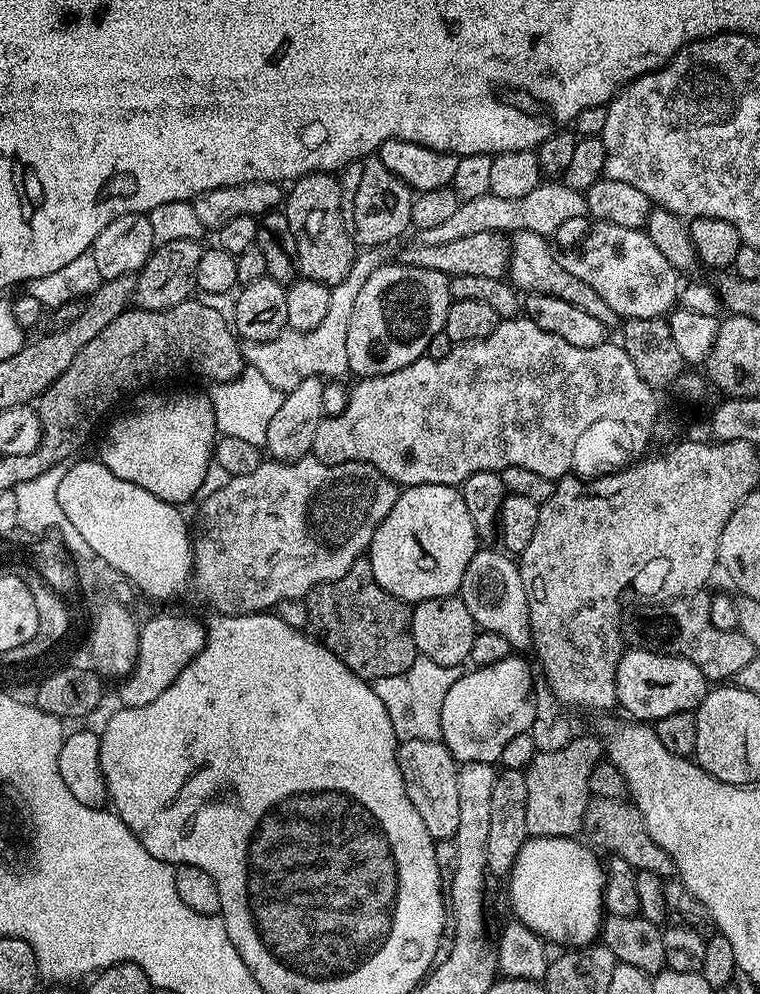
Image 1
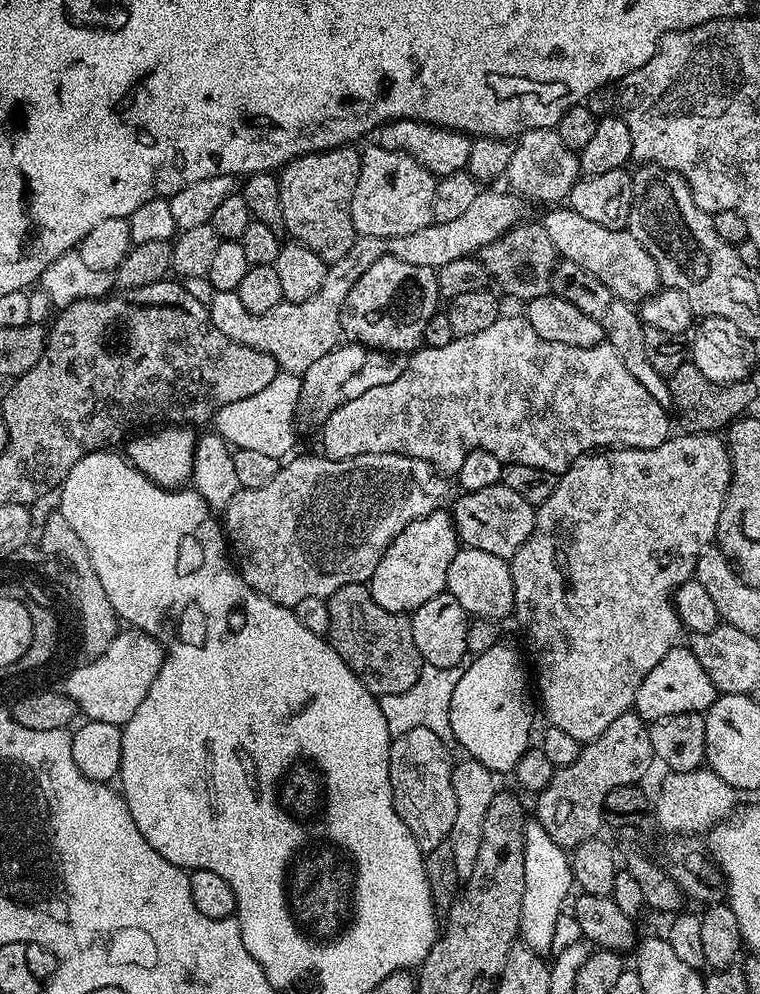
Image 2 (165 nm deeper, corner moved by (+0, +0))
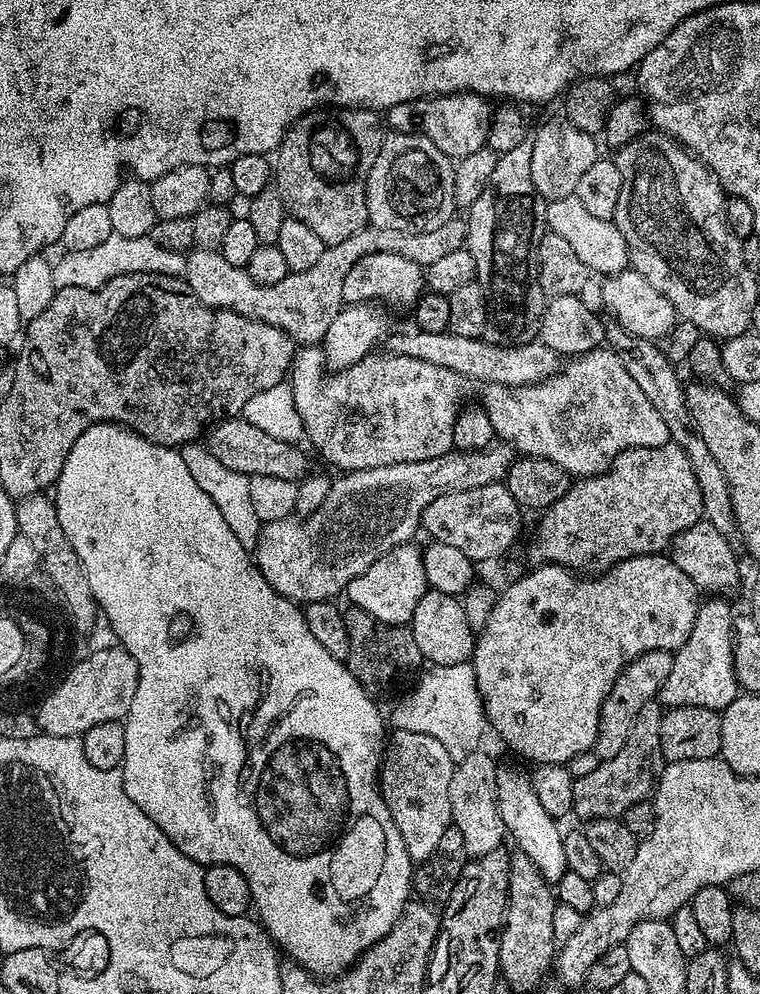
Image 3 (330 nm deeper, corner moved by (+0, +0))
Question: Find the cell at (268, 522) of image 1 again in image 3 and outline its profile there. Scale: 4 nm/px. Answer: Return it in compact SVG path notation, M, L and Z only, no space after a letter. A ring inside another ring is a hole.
M493 442L478 452L450 451L445 456L430 458L426 462L404 462L394 466L376 466L370 470L354 470L337 475L332 480L330 494L311 516L275 520L264 524L254 547L254 559L260 572L280 596L305 606L319 600L332 600L347 589L358 574L370 570L390 550L409 543L412 535L422 528L424 511L434 498L447 492L474 490L478 486L499 484L508 475L514 459L512 445Z

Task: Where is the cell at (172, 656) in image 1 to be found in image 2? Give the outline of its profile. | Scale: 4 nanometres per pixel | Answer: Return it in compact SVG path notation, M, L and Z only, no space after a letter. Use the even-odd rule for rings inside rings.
M128 626L117 638L116 644L108 647L108 656L104 660L96 660L89 668L79 668L76 676L70 677L67 686L70 694L76 696L76 700L83 702L84 708L92 711L92 716L100 716L101 722L123 726L128 723L130 718L134 718L134 710L138 710L138 706L142 706L142 698L146 698L150 686L154 686L154 678L158 678L158 670L162 670L165 655L166 649L161 641L146 634L140 628Z

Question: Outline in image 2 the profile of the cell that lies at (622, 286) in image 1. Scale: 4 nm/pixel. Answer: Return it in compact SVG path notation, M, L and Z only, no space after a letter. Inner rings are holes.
M556 206L542 217L546 234L550 234L550 242L554 242L557 257L582 266L582 270L590 270L598 282L602 282L618 298L629 302L645 300L660 291L662 285L658 266L654 266L654 258L646 254L646 246L638 242L627 230L606 230L606 226L598 226L598 222L589 222L582 218L573 208Z

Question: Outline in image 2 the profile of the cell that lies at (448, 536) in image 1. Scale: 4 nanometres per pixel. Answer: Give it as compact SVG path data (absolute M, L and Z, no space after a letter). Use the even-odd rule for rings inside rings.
M437 510L412 520L402 534L393 538L382 562L378 562L378 570L374 570L370 581L374 602L387 612L415 612L422 602L430 602L430 598L447 589L450 562L454 562L457 550L456 525L447 511Z

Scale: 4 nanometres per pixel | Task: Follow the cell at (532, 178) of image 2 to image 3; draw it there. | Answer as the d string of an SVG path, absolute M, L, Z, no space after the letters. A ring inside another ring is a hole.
M563 118L548 120L537 132L535 129L531 137L530 178L534 178L536 195L545 202L575 196L582 174L598 159L596 140L593 133L578 130L578 126Z

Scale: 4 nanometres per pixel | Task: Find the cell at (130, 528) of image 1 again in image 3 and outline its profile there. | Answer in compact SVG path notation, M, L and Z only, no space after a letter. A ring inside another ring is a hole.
M92 424L80 435L78 442L74 442L74 446L62 466L62 474L54 485L54 499L58 510L58 522L62 522L62 534L66 534L70 546L76 551L82 562L82 570L90 582L90 590L94 594L103 619L110 626L115 626L120 639L120 647L128 651L138 666L138 690L134 690L134 702L130 702L130 710L122 721L126 730L126 754L124 755L122 771L124 774L124 789L126 794L130 794L130 802L137 804L160 827L162 834L166 834L166 838L170 838L170 842L174 842L174 846L178 846L178 850L182 850L182 854L186 854L197 864L201 866L210 864L234 866L234 870L238 870L238 874L242 874L242 878L246 878L246 882L250 882L250 894L259 923L272 937L272 943L276 945L277 949L281 953L288 952L287 959L289 961L301 964L309 974L317 978L339 976L345 968L351 968L365 950L374 946L374 942L378 942L386 934L390 934L390 930L398 922L402 910L410 903L410 893L412 892L414 861L408 857L408 851L402 842L402 834L398 834L398 826L394 826L394 818L390 818L390 810L382 798L378 783L380 761L384 755L386 743L386 731L384 732L386 720L385 717L384 720L380 717L380 712L376 709L377 701L369 696L366 689L354 678L354 674L350 672L345 661L324 650L321 642L318 642L314 635L310 634L303 611L293 601L287 600L285 596L278 595L270 586L270 582L266 582L266 578L260 572L260 567L256 565L253 553L244 548L237 535L226 524L222 511L218 510L218 506L211 500L210 495L198 486L198 482L194 480L189 467L183 461L180 450L158 446L154 442L142 438L137 432L130 432L127 428L118 424Z

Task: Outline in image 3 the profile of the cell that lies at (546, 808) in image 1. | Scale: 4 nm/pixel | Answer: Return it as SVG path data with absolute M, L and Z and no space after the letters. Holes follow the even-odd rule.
M656 700L646 702L638 710L638 718L628 735L626 746L614 754L614 758L599 761L597 768L574 779L574 802L572 812L581 816L581 821L623 817L626 810L635 804L643 804L653 795L658 779L656 760L660 756L660 731L665 709Z

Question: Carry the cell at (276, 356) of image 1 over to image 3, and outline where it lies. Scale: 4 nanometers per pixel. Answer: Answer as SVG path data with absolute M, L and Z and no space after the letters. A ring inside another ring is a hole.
M459 218L442 222L442 226L425 232L399 232L369 226L358 230L358 234L350 234L350 238L343 242L327 245L322 258L318 258L318 262L314 262L310 270L289 272L286 278L282 278L282 282L274 282L274 286L262 286L254 282L247 268L230 266L230 262L226 262L219 251L196 248L187 253L183 279L187 291L196 295L206 306L225 308L251 320L278 326L283 332L290 334L297 345L316 346L323 341L326 330L330 330L330 322L334 322L341 308L345 307L342 282L346 274L350 274L350 269L354 262L358 262L358 258L366 254L389 252L402 254L402 258L410 258L415 264L427 266L430 262L439 262L446 254L465 247L467 239L468 225Z

